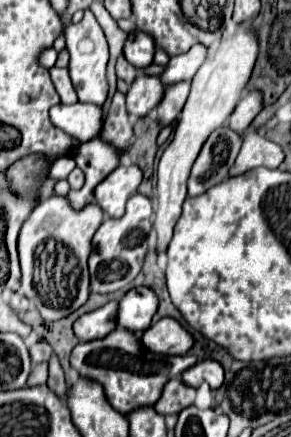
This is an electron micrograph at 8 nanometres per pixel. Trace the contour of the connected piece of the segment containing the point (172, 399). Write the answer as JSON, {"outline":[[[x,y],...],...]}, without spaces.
{"outline":[[[170,379],[164,385],[162,397],[158,399],[158,403],[154,405],[154,409],[160,415],[172,415],[172,413],[180,413],[182,409],[190,407],[194,403],[196,397],[196,389],[186,387],[180,379]]]}

